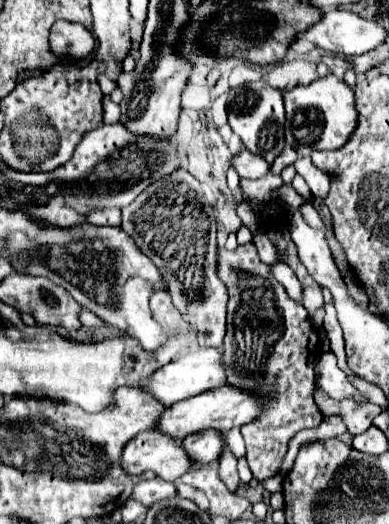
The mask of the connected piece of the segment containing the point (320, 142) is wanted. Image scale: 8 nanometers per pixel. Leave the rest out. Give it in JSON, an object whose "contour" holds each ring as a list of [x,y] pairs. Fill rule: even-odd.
{"contour":[[[333,74],[319,78],[307,86],[295,86],[293,90],[287,90],[283,98],[285,98],[285,110],[287,110],[285,138],[287,138],[287,144],[299,156],[311,156],[311,152],[315,150],[341,148],[357,126],[353,90]]]}

